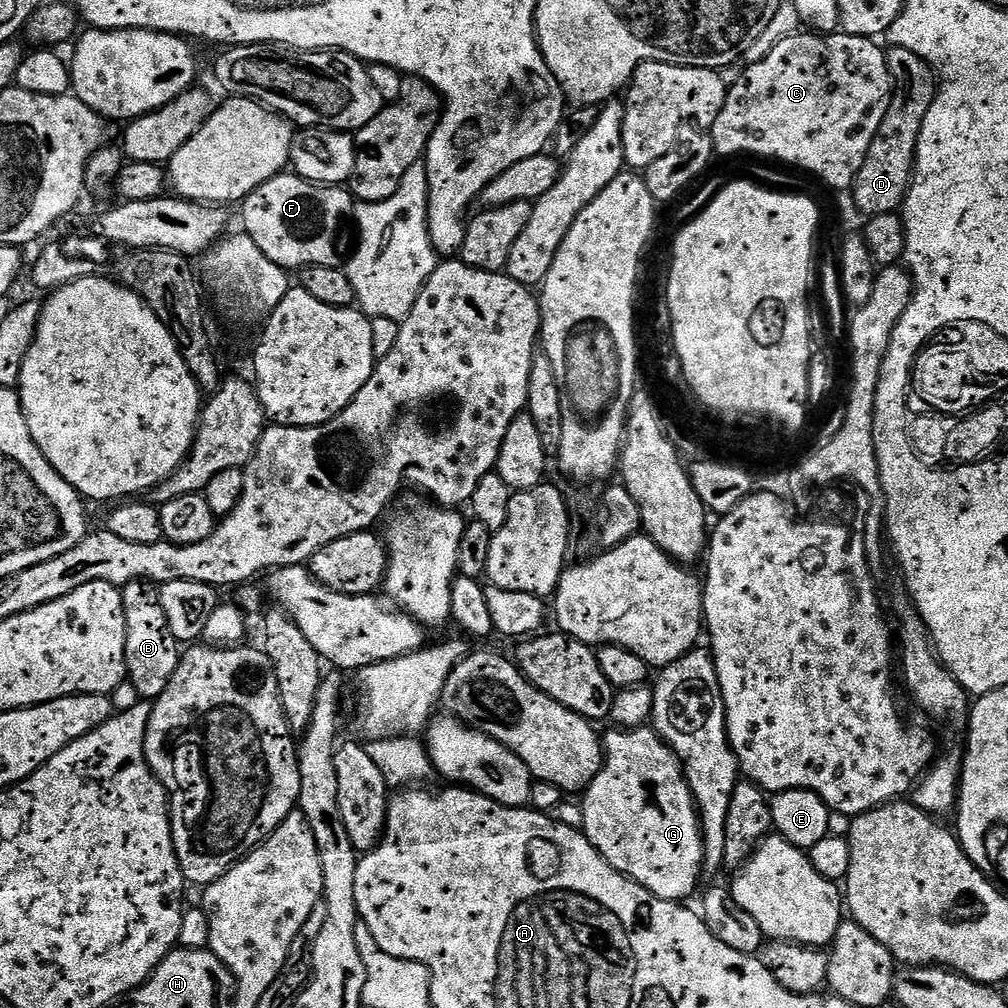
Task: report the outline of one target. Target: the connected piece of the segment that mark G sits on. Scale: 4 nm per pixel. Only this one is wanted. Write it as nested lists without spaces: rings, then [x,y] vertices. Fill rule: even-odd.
[[[651,727],[626,728],[623,730],[612,730],[609,736],[605,735],[602,740],[604,746],[604,765],[602,770],[594,778],[594,782],[583,793],[584,799],[584,824],[582,831],[588,840],[600,851],[602,858],[614,866],[623,876],[629,876],[634,882],[638,882],[650,894],[654,894],[663,900],[674,900],[677,902],[687,901],[687,896],[696,888],[696,883],[702,877],[704,866],[704,835],[700,832],[700,818],[696,810],[696,803],[692,797],[692,791],[687,780],[684,779],[684,767],[680,764],[680,759],[672,753],[667,742],[658,735]]]

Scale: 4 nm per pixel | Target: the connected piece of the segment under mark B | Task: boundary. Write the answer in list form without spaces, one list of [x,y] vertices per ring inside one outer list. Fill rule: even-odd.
[[[135,580],[123,585],[122,602],[126,618],[126,680],[137,692],[137,697],[154,702],[166,690],[174,670],[180,664],[181,645],[170,634],[170,622],[166,622],[166,610],[162,610],[162,598],[157,585],[147,580]]]

